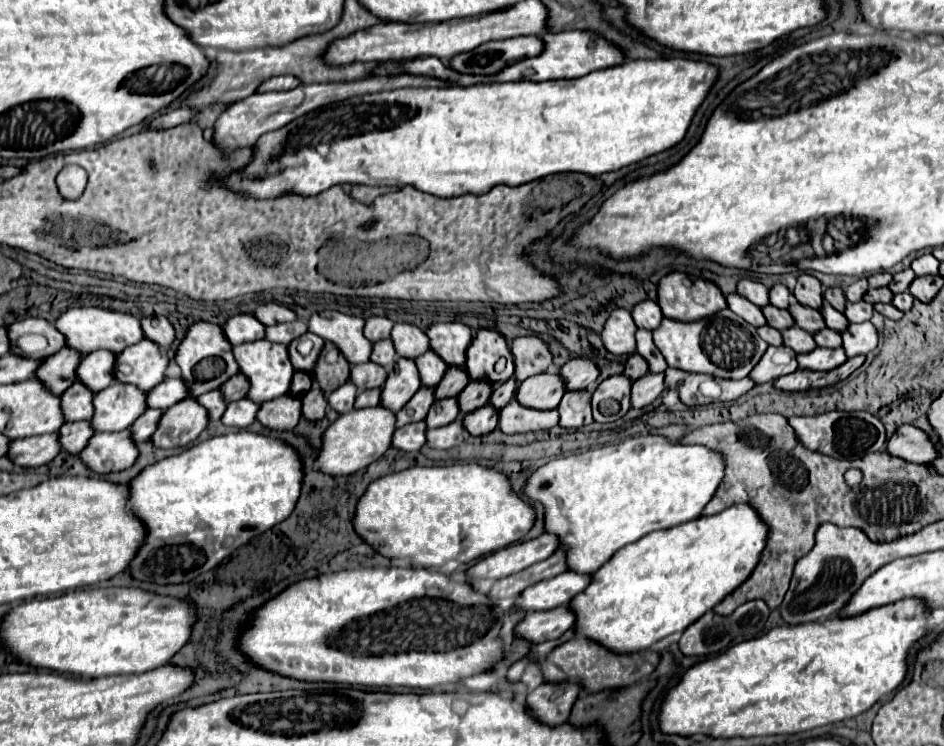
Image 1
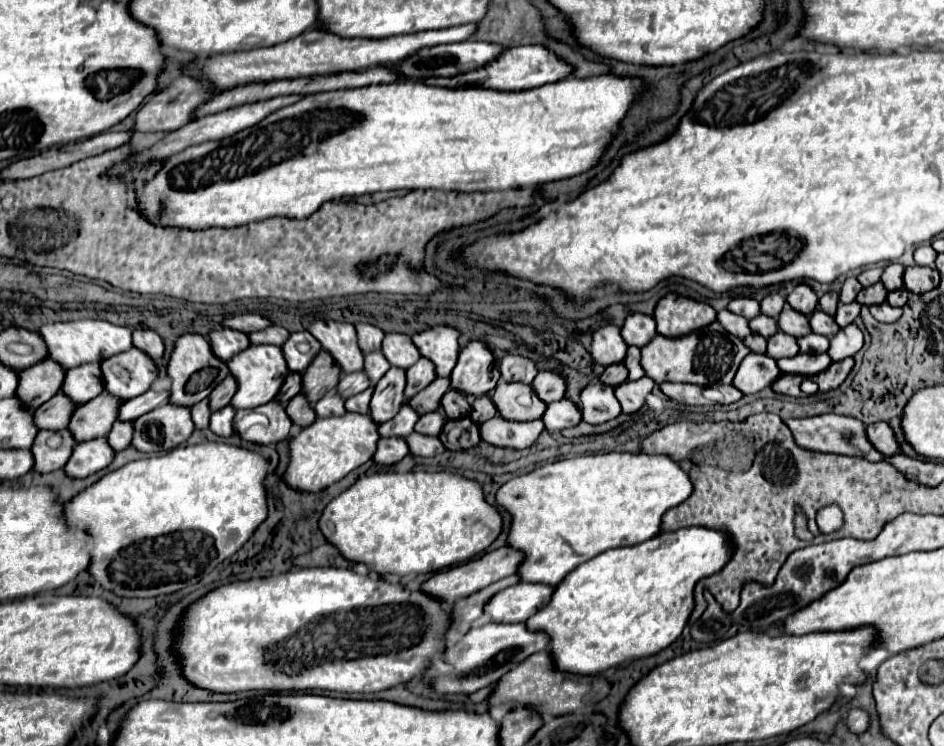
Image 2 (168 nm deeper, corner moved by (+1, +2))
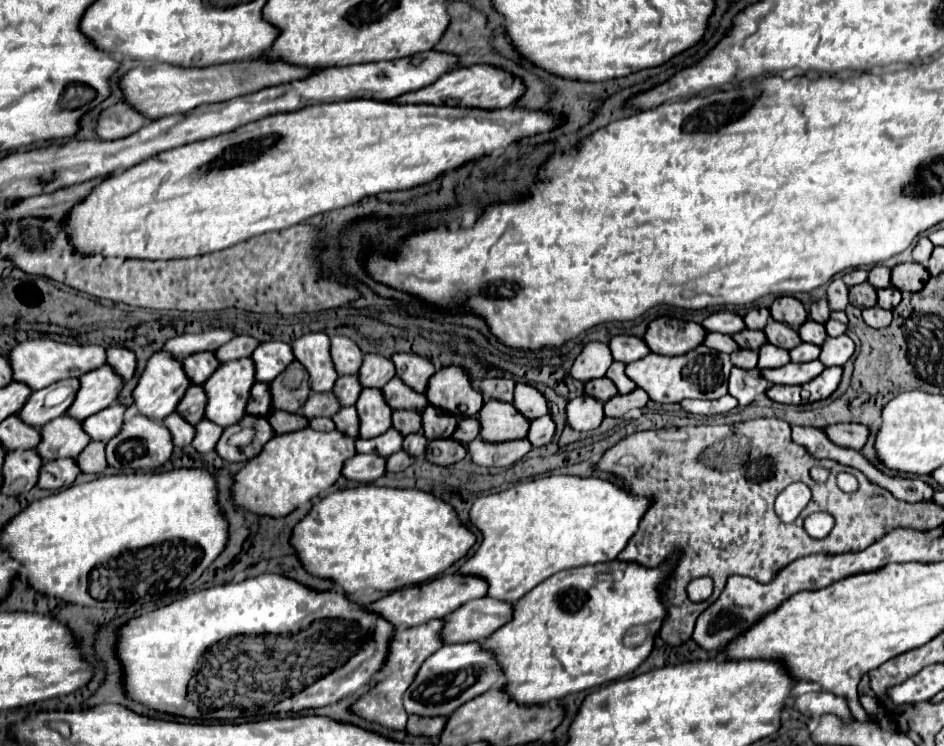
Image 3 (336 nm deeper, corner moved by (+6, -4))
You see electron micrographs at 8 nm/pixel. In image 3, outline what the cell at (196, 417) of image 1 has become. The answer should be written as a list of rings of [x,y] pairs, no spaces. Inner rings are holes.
[[[142,414],[134,416],[130,422],[122,426],[122,430],[106,444],[106,462],[110,468],[118,472],[128,470],[154,470],[160,468],[172,454],[172,438],[170,432],[158,424],[156,420],[150,420]]]

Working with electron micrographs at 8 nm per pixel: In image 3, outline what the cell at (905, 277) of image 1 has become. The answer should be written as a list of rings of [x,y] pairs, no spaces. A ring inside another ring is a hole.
[[[872,266],[868,270],[868,282],[874,286],[874,288],[888,288],[890,286],[890,268],[886,266]]]

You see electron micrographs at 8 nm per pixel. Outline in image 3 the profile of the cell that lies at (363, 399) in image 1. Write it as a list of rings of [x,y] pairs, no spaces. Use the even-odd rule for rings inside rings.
[[[350,406],[350,408],[342,408],[334,418],[332,422],[336,424],[336,430],[338,432],[344,432],[346,436],[352,436],[352,438],[358,438],[358,414],[356,414],[356,408]]]

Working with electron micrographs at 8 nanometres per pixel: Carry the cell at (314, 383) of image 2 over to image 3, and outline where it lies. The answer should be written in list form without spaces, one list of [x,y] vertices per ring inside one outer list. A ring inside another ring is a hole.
[[[292,362],[272,384],[272,408],[284,412],[298,412],[310,394],[308,372],[300,362]]]

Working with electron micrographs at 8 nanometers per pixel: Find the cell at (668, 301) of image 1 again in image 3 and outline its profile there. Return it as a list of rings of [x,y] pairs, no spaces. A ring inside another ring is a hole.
[[[656,318],[650,322],[644,342],[654,354],[678,356],[694,350],[704,342],[706,330],[696,322],[684,322],[676,318]]]

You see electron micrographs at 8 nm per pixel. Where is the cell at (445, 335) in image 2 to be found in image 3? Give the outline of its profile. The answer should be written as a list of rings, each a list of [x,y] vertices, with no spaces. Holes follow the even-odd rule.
[[[396,354],[392,356],[392,362],[396,368],[396,378],[404,380],[404,384],[420,394],[426,390],[430,376],[436,372],[426,358],[416,354]]]

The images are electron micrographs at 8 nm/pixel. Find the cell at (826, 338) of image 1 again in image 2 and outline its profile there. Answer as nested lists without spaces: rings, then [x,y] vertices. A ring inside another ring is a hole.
[[[807,334],[797,340],[801,346],[801,352],[827,352],[829,350],[829,338],[821,334]]]

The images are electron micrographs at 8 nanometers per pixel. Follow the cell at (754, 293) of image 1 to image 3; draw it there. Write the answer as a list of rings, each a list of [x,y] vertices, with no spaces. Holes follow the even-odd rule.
[[[714,312],[702,322],[706,332],[720,332],[720,334],[736,334],[744,330],[744,320],[734,312]]]

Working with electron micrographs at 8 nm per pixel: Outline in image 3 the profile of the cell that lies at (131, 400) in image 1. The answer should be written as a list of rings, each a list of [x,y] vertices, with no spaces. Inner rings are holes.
[[[60,416],[40,430],[40,442],[36,446],[36,452],[40,452],[42,460],[76,458],[88,442],[90,438],[82,430],[82,422],[70,416]]]

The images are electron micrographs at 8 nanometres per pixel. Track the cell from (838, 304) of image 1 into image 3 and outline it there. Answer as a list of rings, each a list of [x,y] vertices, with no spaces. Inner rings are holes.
[[[818,300],[812,304],[810,308],[810,318],[814,322],[820,322],[820,324],[826,324],[826,320],[830,318],[830,308],[828,308],[828,300]]]

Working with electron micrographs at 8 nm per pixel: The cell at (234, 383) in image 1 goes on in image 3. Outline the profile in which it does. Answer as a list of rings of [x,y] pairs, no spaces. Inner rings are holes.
[[[192,386],[188,388],[186,396],[180,400],[176,412],[182,414],[184,420],[194,426],[204,418],[204,404],[206,404],[206,394],[202,386]]]

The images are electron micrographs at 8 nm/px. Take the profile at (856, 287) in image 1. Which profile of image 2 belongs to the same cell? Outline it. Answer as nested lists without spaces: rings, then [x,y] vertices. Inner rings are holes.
[[[847,278],[845,284],[843,284],[843,290],[841,290],[841,294],[839,294],[839,300],[841,300],[843,304],[853,302],[853,300],[857,298],[857,294],[859,294],[861,288],[863,288],[863,286],[861,286],[861,282],[859,282],[857,278]]]

